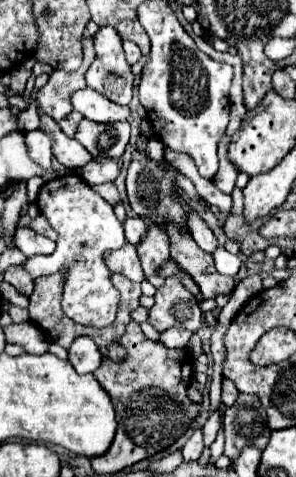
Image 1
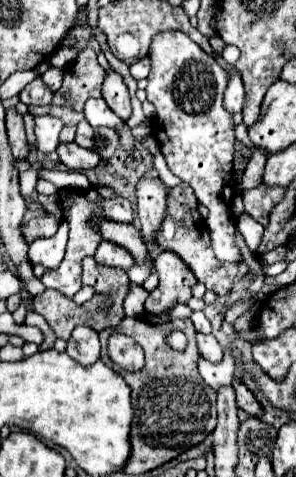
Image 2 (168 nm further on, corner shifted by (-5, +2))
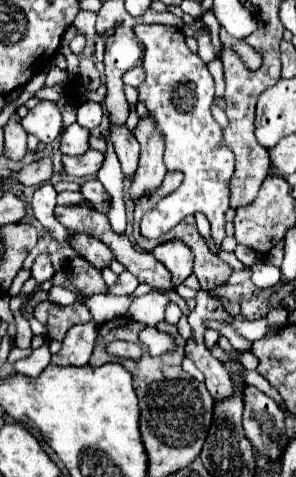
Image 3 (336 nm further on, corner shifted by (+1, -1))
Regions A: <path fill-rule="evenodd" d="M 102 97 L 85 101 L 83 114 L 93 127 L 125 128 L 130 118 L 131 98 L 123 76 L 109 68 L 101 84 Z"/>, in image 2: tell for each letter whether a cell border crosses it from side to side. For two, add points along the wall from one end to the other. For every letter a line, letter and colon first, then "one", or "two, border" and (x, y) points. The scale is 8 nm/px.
A: two, border (103, 97), (106, 104), (126, 121)

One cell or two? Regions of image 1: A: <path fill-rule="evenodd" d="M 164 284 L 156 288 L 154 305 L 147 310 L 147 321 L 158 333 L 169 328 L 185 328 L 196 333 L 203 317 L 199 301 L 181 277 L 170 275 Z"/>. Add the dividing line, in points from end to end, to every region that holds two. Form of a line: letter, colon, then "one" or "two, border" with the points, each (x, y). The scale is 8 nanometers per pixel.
A: one

